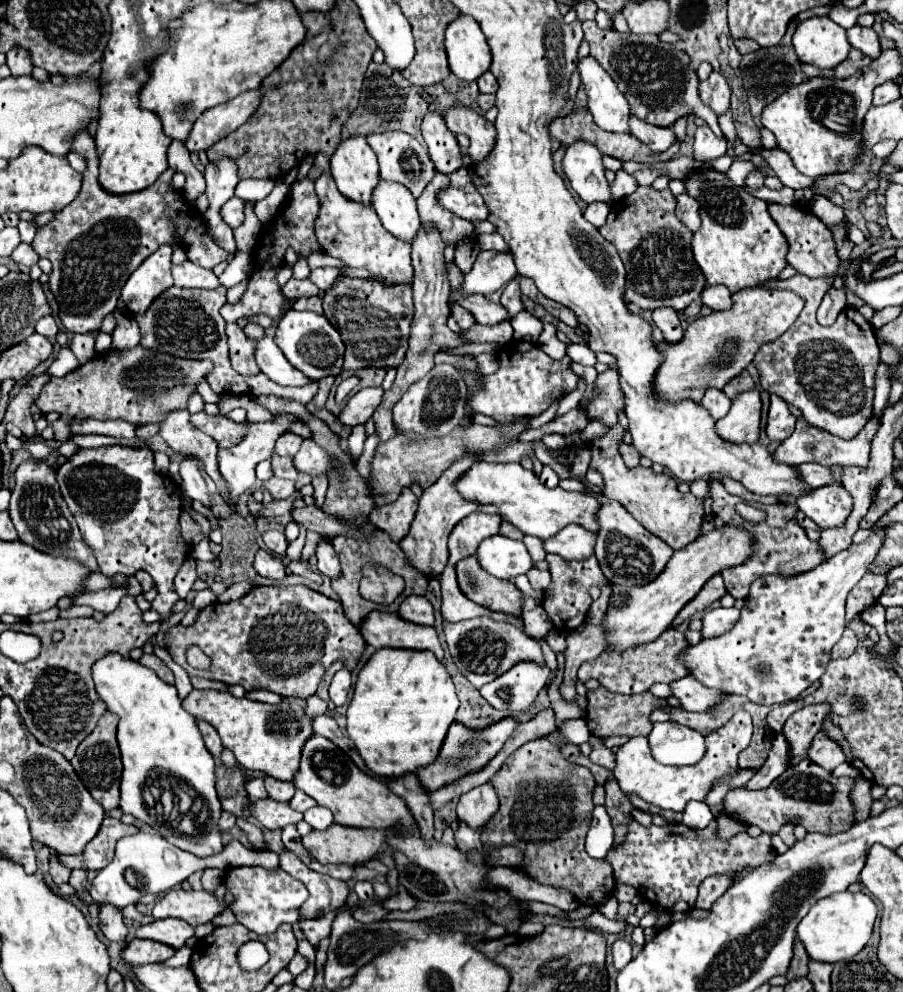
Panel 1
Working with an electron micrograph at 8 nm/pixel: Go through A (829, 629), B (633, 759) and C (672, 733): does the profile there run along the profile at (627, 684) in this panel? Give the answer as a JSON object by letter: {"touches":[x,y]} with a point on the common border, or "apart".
{"A":{"touches":[683,660]},"B":"apart","C":"apart"}

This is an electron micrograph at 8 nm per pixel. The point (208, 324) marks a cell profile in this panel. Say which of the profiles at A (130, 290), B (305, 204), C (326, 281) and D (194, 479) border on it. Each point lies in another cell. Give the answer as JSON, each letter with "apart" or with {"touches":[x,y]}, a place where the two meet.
{"A":{"touches":[153,301]},"B":{"touches":[221,314]},"C":"apart","D":"apart"}

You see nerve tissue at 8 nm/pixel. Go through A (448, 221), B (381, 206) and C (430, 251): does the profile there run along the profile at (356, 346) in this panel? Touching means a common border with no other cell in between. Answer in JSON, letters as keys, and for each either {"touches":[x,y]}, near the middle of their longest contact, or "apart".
{"A":"apart","B":"apart","C":{"touches":[410,326]}}

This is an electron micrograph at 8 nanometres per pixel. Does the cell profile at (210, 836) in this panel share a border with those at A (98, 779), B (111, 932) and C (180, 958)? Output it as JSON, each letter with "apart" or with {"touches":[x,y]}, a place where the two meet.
{"A":{"touches":[120,753]},"B":"apart","C":"apart"}

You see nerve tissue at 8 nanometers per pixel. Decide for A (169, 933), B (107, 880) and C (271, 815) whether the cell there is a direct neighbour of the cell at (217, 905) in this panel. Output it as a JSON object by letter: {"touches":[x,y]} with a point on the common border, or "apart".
{"A":{"touches":[178,918]},"B":{"touches":[171,889]},"C":"apart"}

